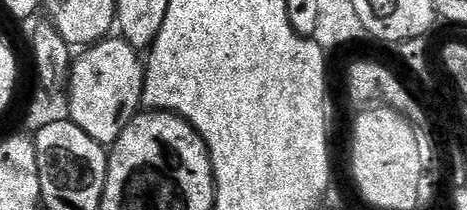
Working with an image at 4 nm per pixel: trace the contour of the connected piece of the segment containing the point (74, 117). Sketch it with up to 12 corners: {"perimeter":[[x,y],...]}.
{"perimeter":[[121,38],[74,57],[69,119],[114,144],[143,102],[145,64]]}

